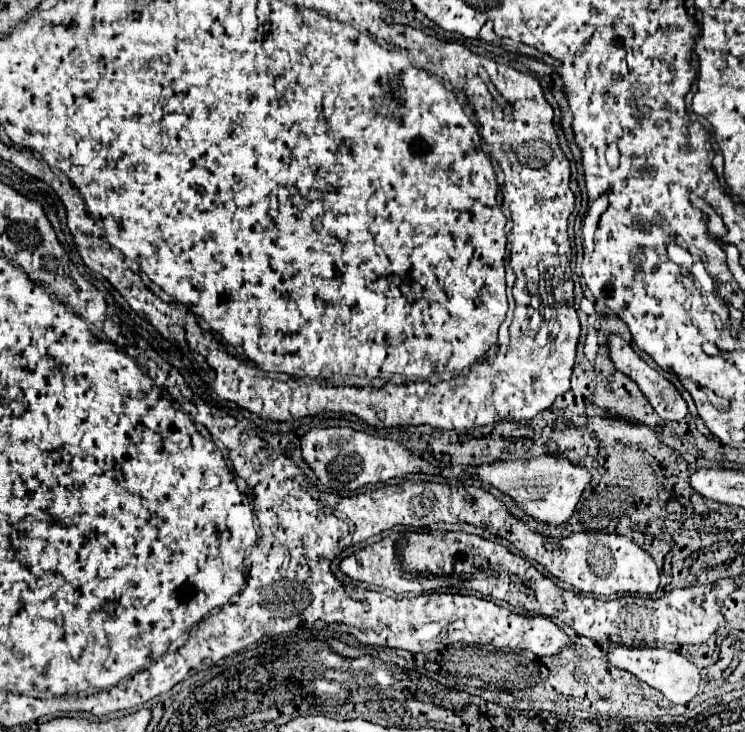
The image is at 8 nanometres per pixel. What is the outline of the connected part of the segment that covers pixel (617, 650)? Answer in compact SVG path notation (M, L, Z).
M610 647L608 661L616 667L630 671L632 675L642 679L650 687L658 689L668 701L676 705L686 705L698 693L698 685L700 685L698 669L678 653L666 651L660 647L642 647L642 649L640 647Z

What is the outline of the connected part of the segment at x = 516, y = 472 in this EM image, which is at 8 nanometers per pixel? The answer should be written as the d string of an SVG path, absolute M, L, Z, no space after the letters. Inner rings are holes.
M542 455L528 461L496 461L496 487L516 499L528 515L550 525L560 525L574 513L582 491L590 485L592 475L562 455Z

